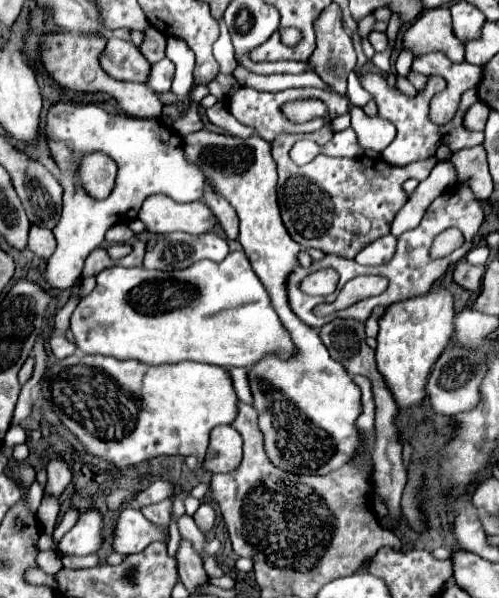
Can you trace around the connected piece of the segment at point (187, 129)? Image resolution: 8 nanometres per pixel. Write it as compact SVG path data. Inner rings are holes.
M191 101L191 107L187 111L185 117L177 119L177 123L173 123L173 129L179 133L179 135L189 135L193 131L199 131L203 129L203 123L201 123L201 117L197 113L197 105Z

